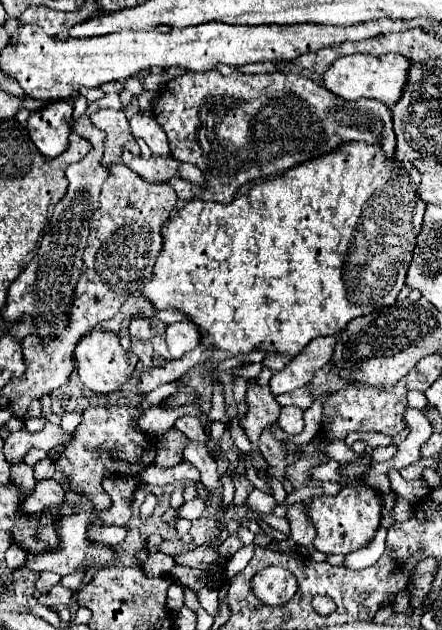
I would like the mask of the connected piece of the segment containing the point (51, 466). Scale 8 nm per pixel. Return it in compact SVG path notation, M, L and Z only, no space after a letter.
M63 443L63 445L59 445L59 447L53 447L53 451L49 451L47 459L41 459L41 461L35 465L35 479L37 479L37 481L39 481L39 479L53 477L53 473L55 473L55 463L57 463L57 459L61 457L61 453L65 451L67 445L69 445L69 443Z

